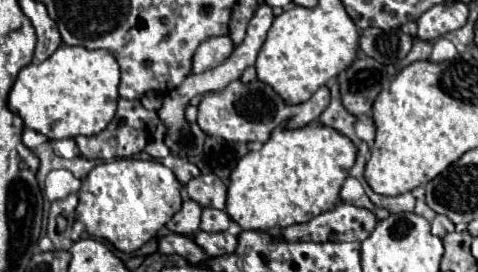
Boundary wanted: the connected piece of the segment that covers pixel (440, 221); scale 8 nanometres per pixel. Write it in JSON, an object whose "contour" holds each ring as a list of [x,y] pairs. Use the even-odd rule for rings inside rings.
{"contour":[[[437,215],[437,217],[433,219],[433,223],[431,223],[431,233],[437,235],[437,237],[443,237],[443,235],[451,233],[453,229],[455,229],[455,225],[453,225],[451,219],[445,217],[445,215]]]}

